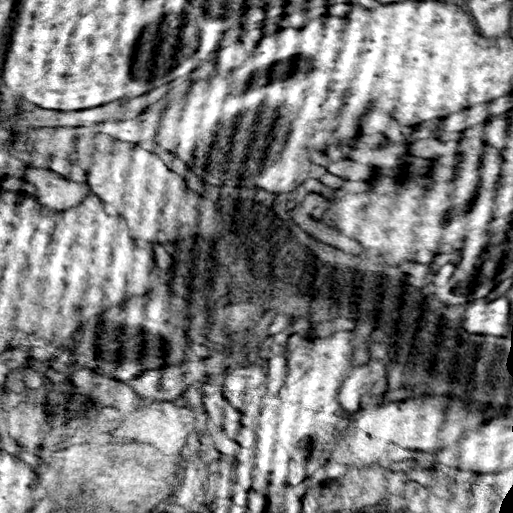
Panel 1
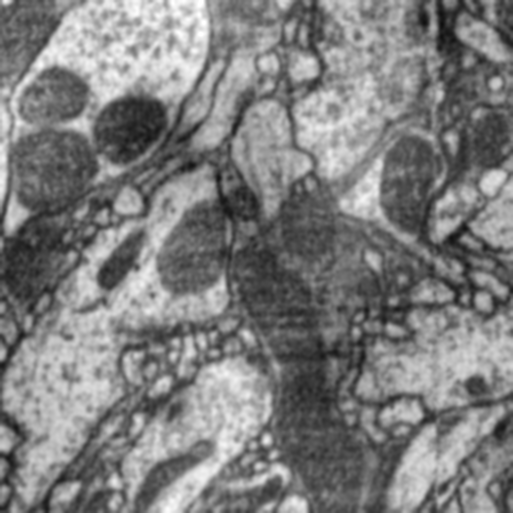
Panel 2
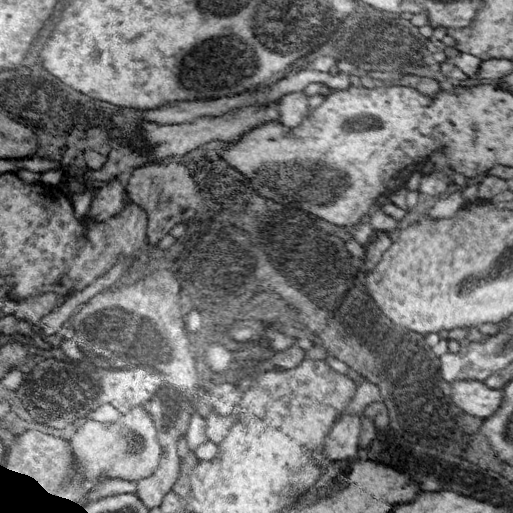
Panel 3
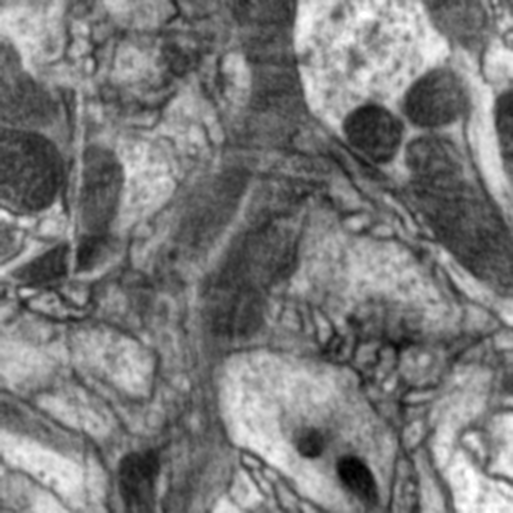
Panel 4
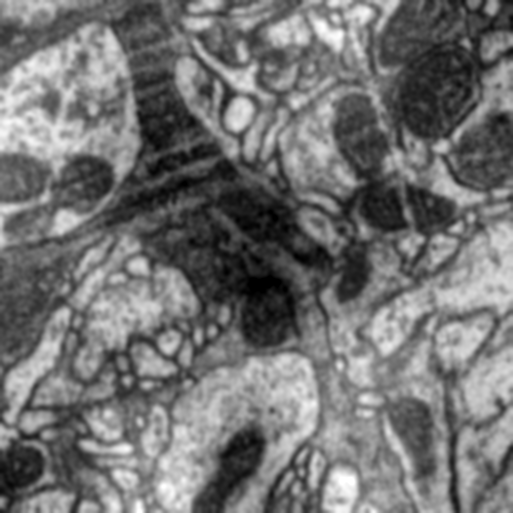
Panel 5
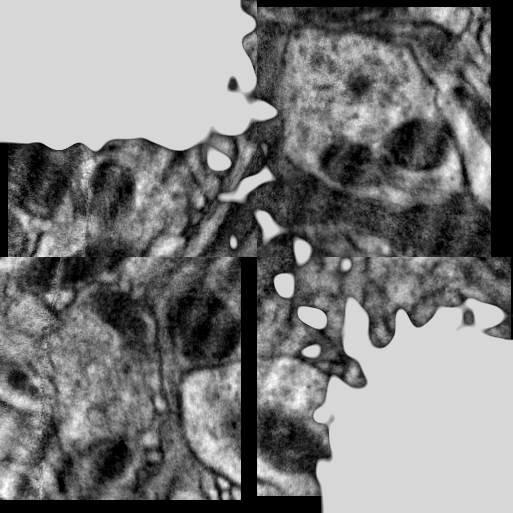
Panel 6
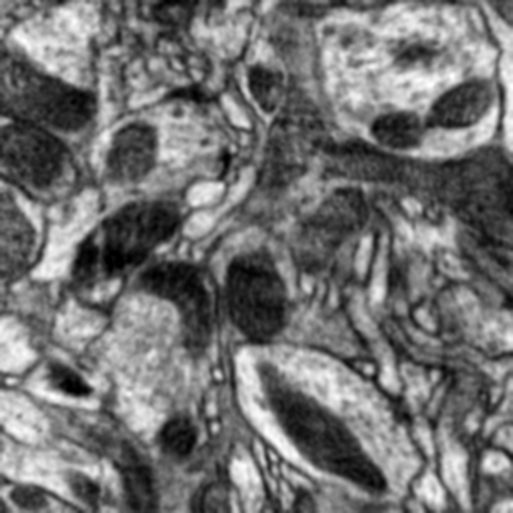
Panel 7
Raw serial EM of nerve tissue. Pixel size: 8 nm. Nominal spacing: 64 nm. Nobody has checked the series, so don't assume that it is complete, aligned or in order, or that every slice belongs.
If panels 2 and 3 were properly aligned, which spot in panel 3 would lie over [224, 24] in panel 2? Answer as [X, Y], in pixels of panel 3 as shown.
[76, 103]

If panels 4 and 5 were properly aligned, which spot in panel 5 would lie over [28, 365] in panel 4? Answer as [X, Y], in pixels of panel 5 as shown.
[478, 299]

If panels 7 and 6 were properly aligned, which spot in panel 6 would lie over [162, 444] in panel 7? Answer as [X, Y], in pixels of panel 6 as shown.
[95, 456]

